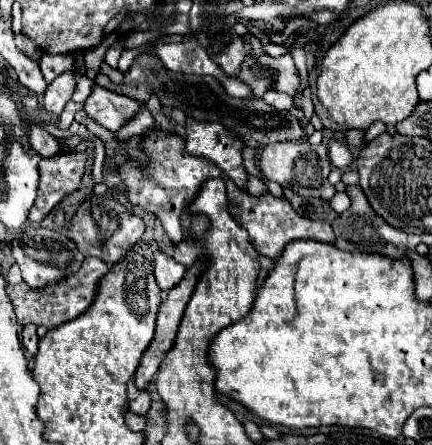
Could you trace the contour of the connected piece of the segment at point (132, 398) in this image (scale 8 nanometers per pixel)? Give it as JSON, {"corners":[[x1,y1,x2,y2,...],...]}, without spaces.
{"corners":[[131,378,129,380,129,408,135,412,135,414,141,414,145,416,149,412,149,406,151,406,151,396,149,396,149,390,139,390,135,386,135,380]]}

